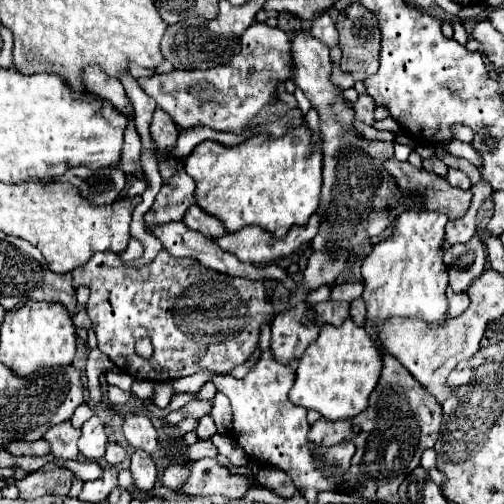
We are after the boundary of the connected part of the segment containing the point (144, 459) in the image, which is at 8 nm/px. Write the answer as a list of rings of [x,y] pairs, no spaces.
[[[135,449],[135,453],[131,455],[131,475],[133,475],[133,481],[139,489],[143,491],[149,491],[155,487],[157,483],[157,471],[155,471],[155,463],[153,459],[141,451],[141,449]]]

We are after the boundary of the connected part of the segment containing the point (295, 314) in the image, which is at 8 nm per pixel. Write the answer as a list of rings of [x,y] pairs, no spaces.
[[[299,301],[293,309],[279,313],[271,325],[273,359],[277,359],[279,363],[289,363],[291,359],[301,359],[307,345],[317,339],[317,333],[321,331],[321,327],[325,327],[325,325],[341,327],[345,319],[349,319],[347,301],[325,301],[325,303],[315,303],[315,305],[309,305],[307,301]]]

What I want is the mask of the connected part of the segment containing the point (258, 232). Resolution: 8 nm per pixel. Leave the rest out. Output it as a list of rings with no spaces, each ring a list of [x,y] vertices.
[[[315,213],[307,225],[291,227],[285,237],[275,237],[263,227],[245,227],[241,231],[219,237],[217,243],[221,249],[231,251],[239,261],[253,265],[267,265],[295,253],[303,241],[313,239],[317,229],[319,229],[319,215]]]

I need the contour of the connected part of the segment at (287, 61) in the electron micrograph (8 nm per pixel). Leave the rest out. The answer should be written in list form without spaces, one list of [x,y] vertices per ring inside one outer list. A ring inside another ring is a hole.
[[[253,23],[241,39],[241,51],[227,63],[227,65],[217,65],[205,71],[171,71],[167,75],[153,75],[149,79],[139,79],[139,87],[151,95],[157,101],[157,107],[167,111],[171,119],[177,123],[181,129],[205,125],[217,131],[243,131],[251,119],[261,111],[265,103],[271,103],[277,97],[277,83],[281,79],[289,79],[291,75],[291,51],[289,51],[289,37],[283,29],[279,27],[269,27],[267,23]]]

